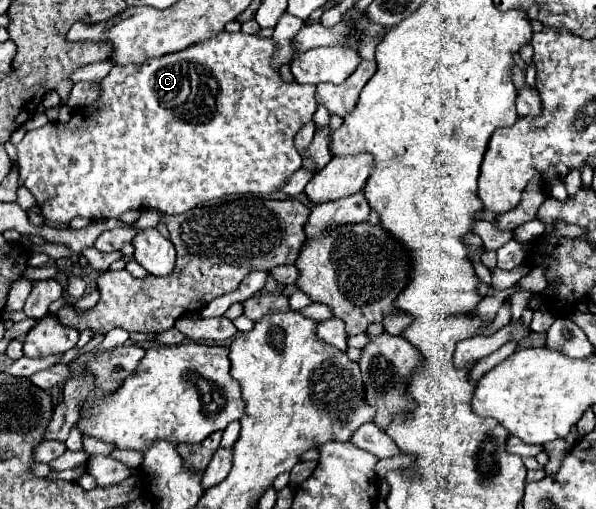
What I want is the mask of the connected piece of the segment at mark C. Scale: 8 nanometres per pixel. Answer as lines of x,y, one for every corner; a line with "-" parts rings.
217,32
209,40
191,44
185,50
171,52
159,58
149,58
147,62
139,66
113,66
109,74
99,80
99,98
85,108
77,108
71,114
71,120
65,124
49,122
43,128
31,130
25,134
25,138
17,144
17,168
19,178
23,186
35,196
37,206
41,208
41,214
49,226
61,226
69,224
73,218
89,218
89,220
101,220
101,218
121,218
127,210
137,208
159,208
165,214
181,214
195,206
203,206
206,203
215,202
224,196
253,194
267,196
269,192
275,192
283,186
285,178
301,168
301,154
297,152
293,144
295,132
307,124
307,120
313,118
313,112
317,108
317,102
313,98
315,86
311,84
297,84
297,82
283,82
277,72
269,68
269,60
273,54
273,40
271,38
259,38
243,32

